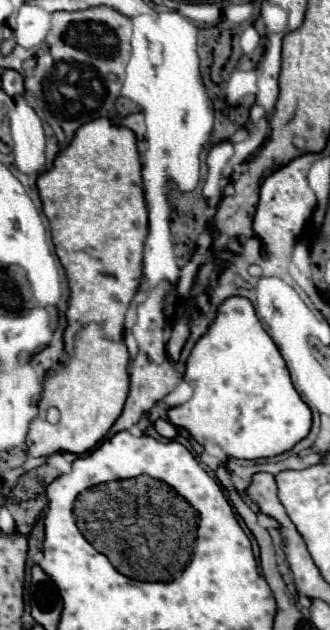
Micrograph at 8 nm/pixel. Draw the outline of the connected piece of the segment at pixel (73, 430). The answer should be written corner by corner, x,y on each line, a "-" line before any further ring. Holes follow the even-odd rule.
96,118
94,122
80,126
72,142
56,154
52,168
38,176
36,184
42,200
42,210
50,220
56,254
68,274
70,312
66,312
66,316
70,324
64,332
68,360
46,376
44,394
38,404
40,412
32,420
26,438
28,456
42,458
56,452
84,454
106,436
124,408
130,382
126,372
128,350
122,340
122,324
130,300
140,286
142,250
148,236
148,210
144,190
134,182
142,182
142,162
136,148
136,134
126,126
114,126
108,118
-
50,406
58,408
60,412
60,422
54,426
46,422
46,410

